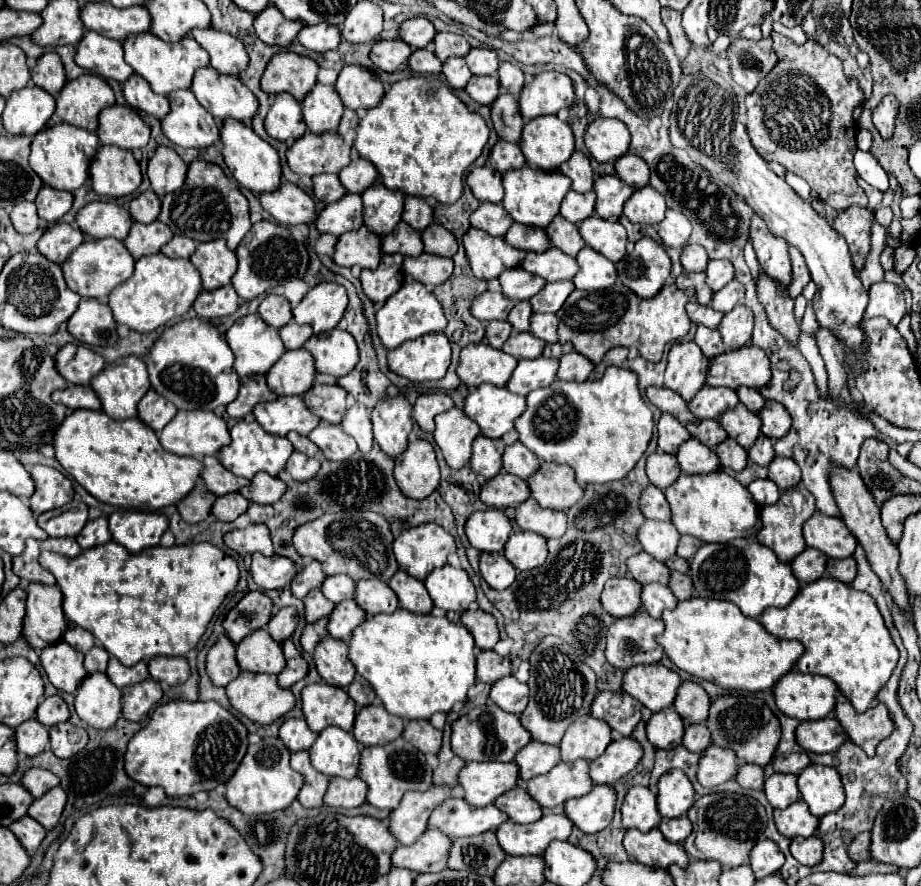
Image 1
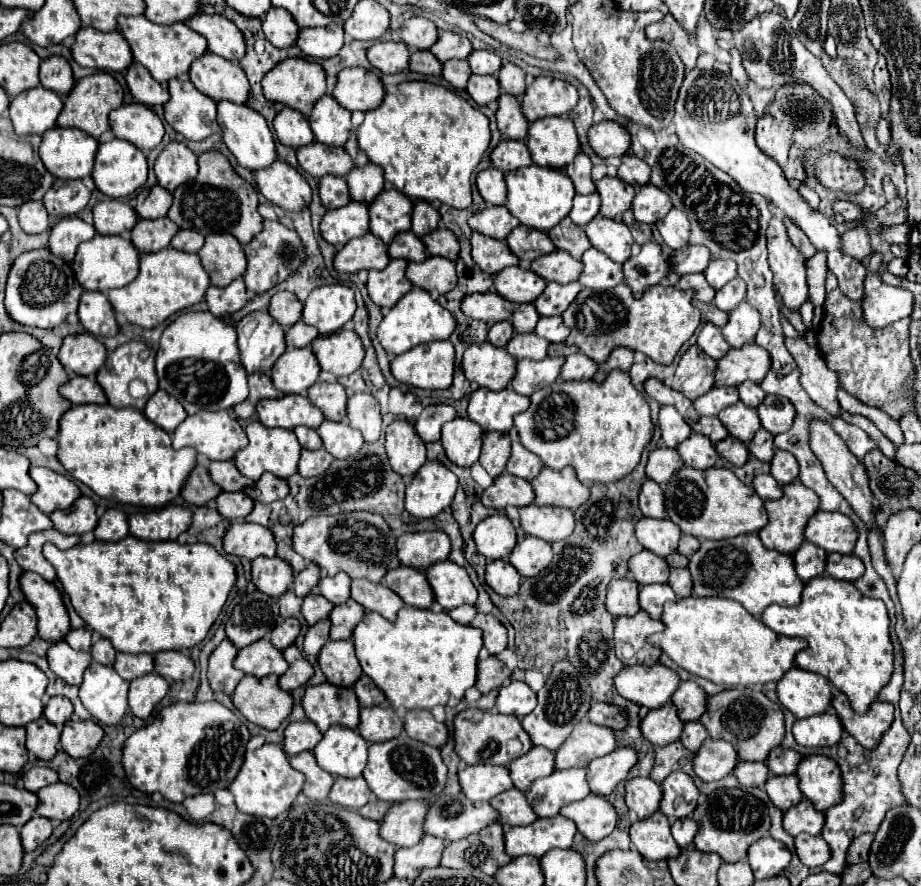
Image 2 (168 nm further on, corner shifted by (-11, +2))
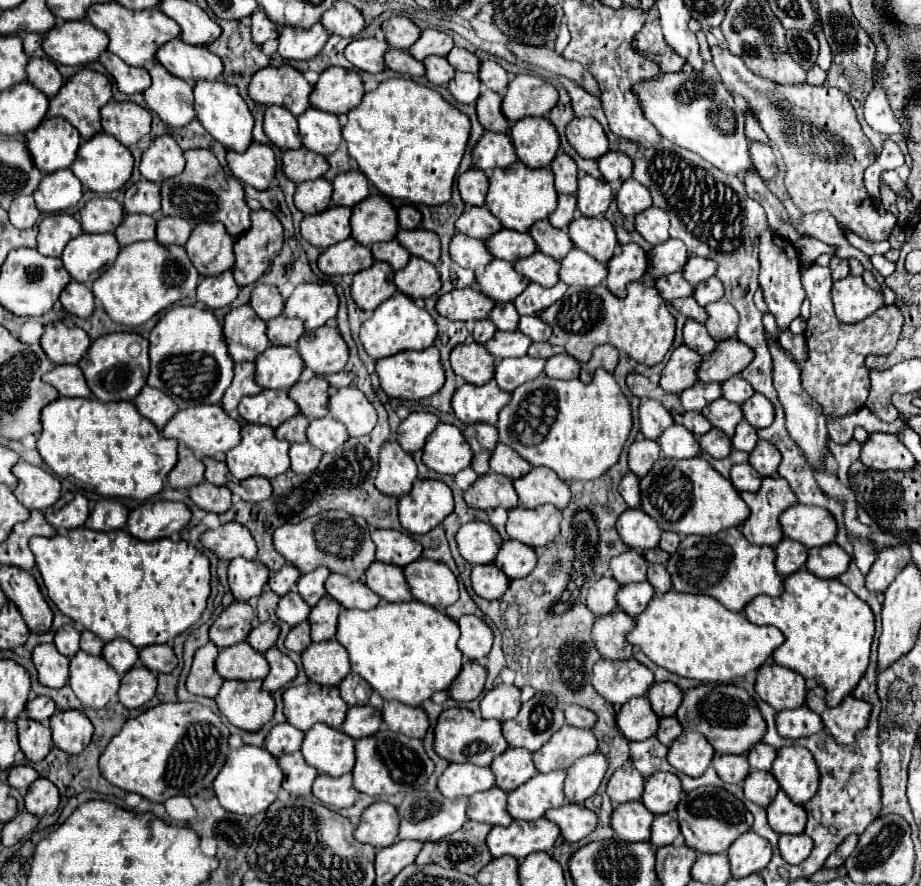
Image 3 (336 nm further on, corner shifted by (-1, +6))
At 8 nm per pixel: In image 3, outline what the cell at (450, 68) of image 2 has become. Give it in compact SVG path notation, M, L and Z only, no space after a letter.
M430 56L424 60L426 66L426 78L432 84L448 84L450 78L454 78L454 68L446 62L446 58L442 56Z

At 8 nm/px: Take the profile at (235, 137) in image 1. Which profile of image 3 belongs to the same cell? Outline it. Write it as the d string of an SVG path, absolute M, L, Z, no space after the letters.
M198 82L194 84L194 108L198 112L198 120L202 126L228 150L234 150L238 154L246 152L252 144L252 130L254 130L254 118L246 106L246 102L240 98L238 90L226 82Z

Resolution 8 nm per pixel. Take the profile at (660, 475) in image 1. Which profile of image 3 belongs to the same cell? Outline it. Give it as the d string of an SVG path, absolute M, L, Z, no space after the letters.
M654 440L634 442L628 450L628 466L638 478L646 476L650 472L650 466L654 466L658 458L660 458L660 450L658 450L658 442Z

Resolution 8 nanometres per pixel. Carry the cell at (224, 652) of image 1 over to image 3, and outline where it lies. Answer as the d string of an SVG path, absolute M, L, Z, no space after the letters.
M208 642L194 654L194 664L186 680L186 688L192 694L200 696L210 696L214 698L224 684L224 678L216 672L216 656L218 656L218 646Z

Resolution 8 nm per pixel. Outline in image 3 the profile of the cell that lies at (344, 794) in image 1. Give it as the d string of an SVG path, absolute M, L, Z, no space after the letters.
M322 774L314 780L312 794L328 808L350 808L356 802L358 790L352 786L352 774L330 778Z

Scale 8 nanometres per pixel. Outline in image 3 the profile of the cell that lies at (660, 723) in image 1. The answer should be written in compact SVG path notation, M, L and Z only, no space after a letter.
M632 698L624 706L618 708L616 724L620 732L632 740L646 740L658 732L660 718L654 714L648 698Z

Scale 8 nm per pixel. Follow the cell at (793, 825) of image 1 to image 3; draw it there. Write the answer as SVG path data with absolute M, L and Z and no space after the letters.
M782 790L766 808L768 822L778 834L800 834L806 826L806 810L794 804Z

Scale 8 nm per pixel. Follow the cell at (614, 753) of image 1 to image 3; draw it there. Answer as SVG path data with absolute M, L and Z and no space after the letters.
M588 754L574 762L568 768L568 776L564 782L564 794L568 802L582 804L586 798L594 796L604 774L606 774L606 754Z

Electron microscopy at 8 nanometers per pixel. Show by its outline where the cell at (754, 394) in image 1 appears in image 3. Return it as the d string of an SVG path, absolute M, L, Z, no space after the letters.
M734 376L726 382L722 382L722 396L730 402L736 402L736 404L742 404L746 402L750 396L754 394L754 388L740 376Z

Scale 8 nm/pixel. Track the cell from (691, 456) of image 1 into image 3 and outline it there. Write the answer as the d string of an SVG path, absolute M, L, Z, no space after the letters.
M678 424L664 430L664 434L658 438L658 444L666 458L696 458L700 454L696 436Z

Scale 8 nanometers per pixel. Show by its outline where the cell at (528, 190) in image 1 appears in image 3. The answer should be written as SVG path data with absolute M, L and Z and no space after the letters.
M516 160L508 168L498 168L490 174L490 190L486 198L488 210L502 222L504 228L528 232L530 226L542 218L548 218L558 204L558 192L554 190L554 174L550 168L526 168L520 160Z

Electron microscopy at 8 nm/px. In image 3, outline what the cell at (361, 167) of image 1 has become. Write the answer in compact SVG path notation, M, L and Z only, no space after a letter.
M360 170L342 172L334 178L332 184L334 184L332 202L338 206L352 208L354 204L358 204L360 200L364 200L368 196L368 182L366 182L366 178L362 178Z

